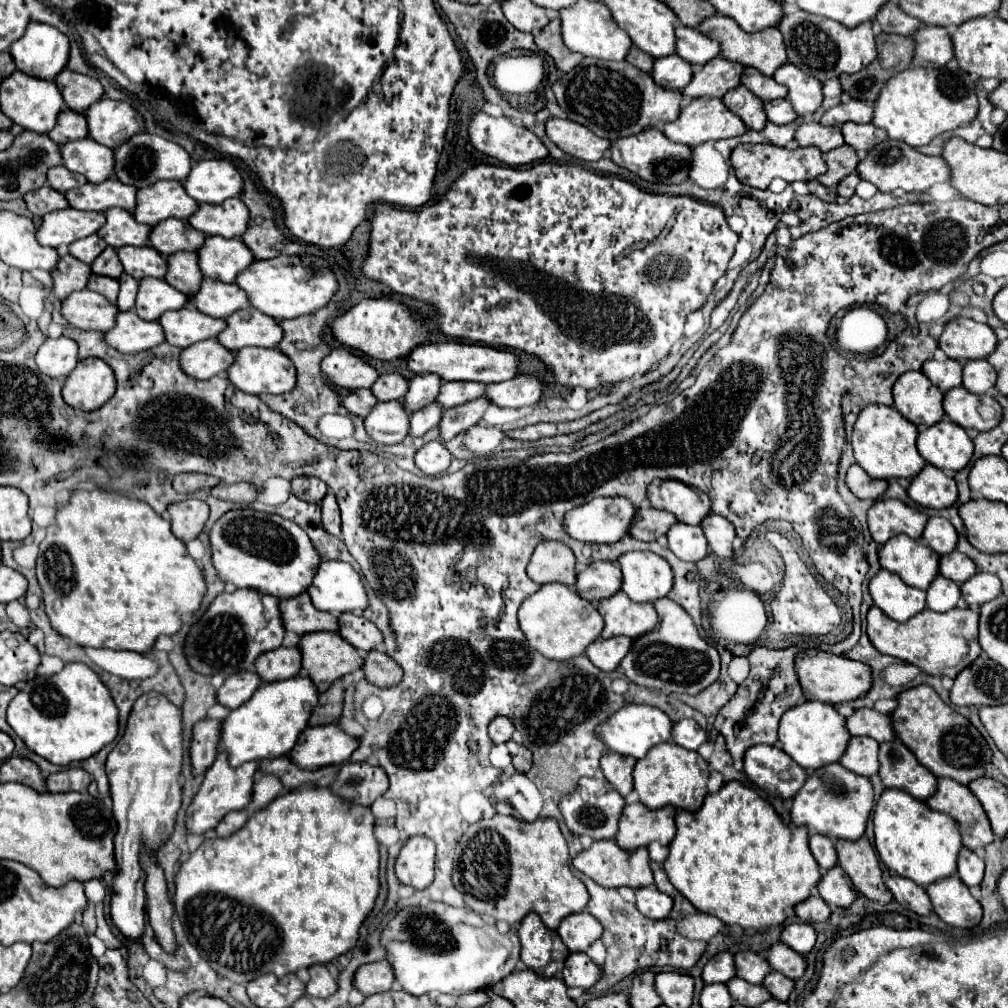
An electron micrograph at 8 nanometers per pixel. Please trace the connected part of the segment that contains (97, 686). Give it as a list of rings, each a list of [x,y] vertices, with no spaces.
[[[72,662],[72,664],[66,664],[62,668],[62,672],[54,674],[54,676],[48,676],[48,678],[36,676],[36,678],[28,680],[26,688],[20,690],[8,706],[8,724],[32,752],[50,760],[52,764],[66,766],[66,764],[82,762],[82,760],[94,756],[100,748],[104,748],[106,744],[110,744],[116,738],[118,710],[114,706],[114,700],[112,700],[108,688],[104,684],[100,684],[100,678],[86,664]]]

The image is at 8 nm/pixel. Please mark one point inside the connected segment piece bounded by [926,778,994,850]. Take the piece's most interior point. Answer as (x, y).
(952, 798)

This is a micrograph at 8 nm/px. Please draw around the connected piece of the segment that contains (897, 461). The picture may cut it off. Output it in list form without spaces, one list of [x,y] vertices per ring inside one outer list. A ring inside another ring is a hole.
[[[870,404],[858,414],[852,430],[854,458],[872,478],[914,478],[926,466],[926,460],[916,450],[916,436],[916,426],[908,422],[896,408]]]

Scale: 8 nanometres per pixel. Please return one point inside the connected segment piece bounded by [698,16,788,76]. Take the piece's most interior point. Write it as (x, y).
(764, 50)

